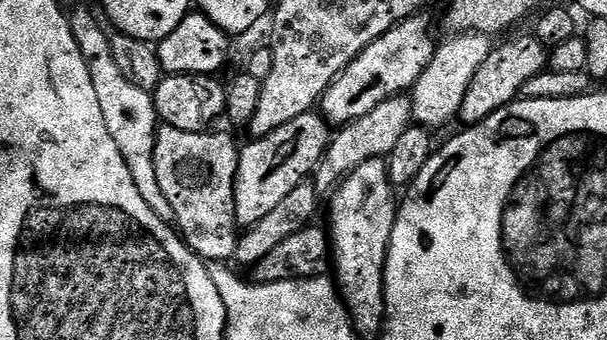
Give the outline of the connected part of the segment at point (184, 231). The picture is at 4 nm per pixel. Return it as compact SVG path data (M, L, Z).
M162 125L154 148L156 177L164 195L168 195L168 203L172 203L177 232L186 246L207 263L229 262L240 236L235 199L240 149L228 134L214 132L193 133Z

